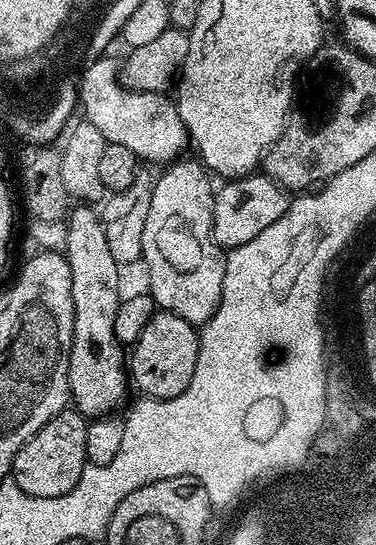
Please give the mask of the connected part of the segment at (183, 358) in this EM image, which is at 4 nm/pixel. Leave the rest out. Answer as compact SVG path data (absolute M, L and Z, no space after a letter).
M156 311L142 328L142 333L130 349L130 381L141 389L144 397L153 397L159 401L169 401L186 387L190 387L190 379L194 379L194 367L198 363L200 350L200 334L197 326L186 323L173 313Z

